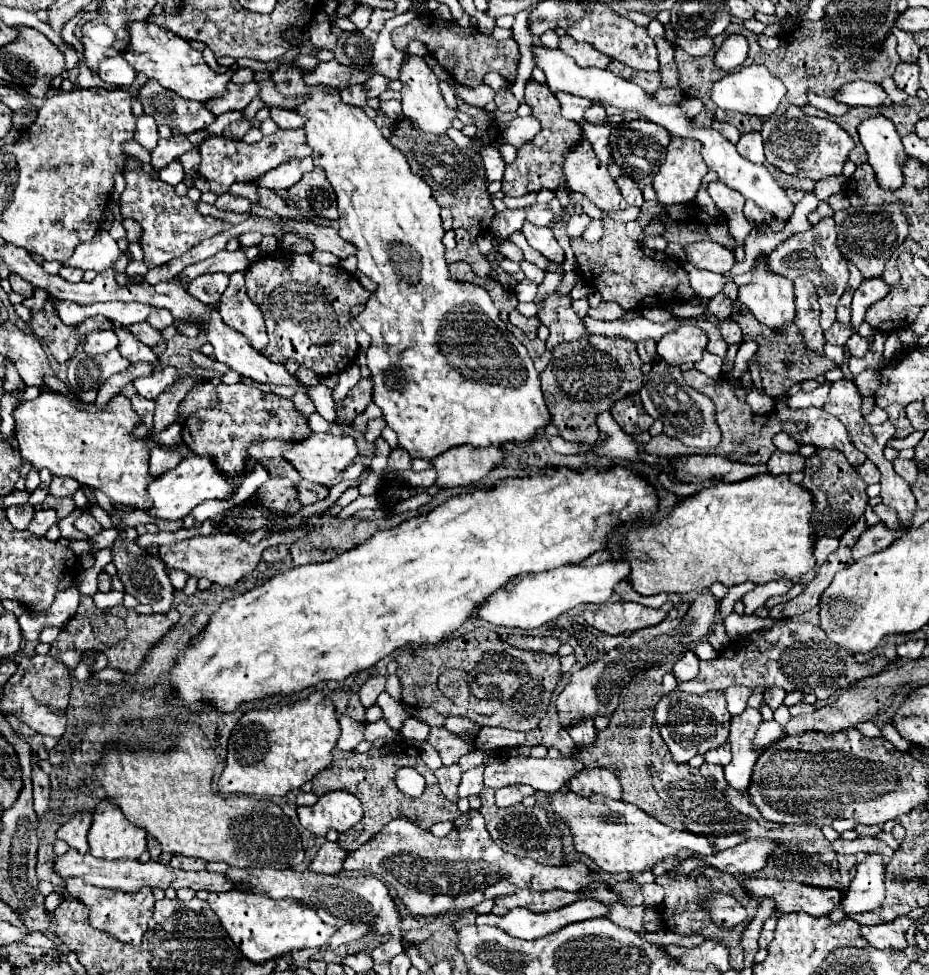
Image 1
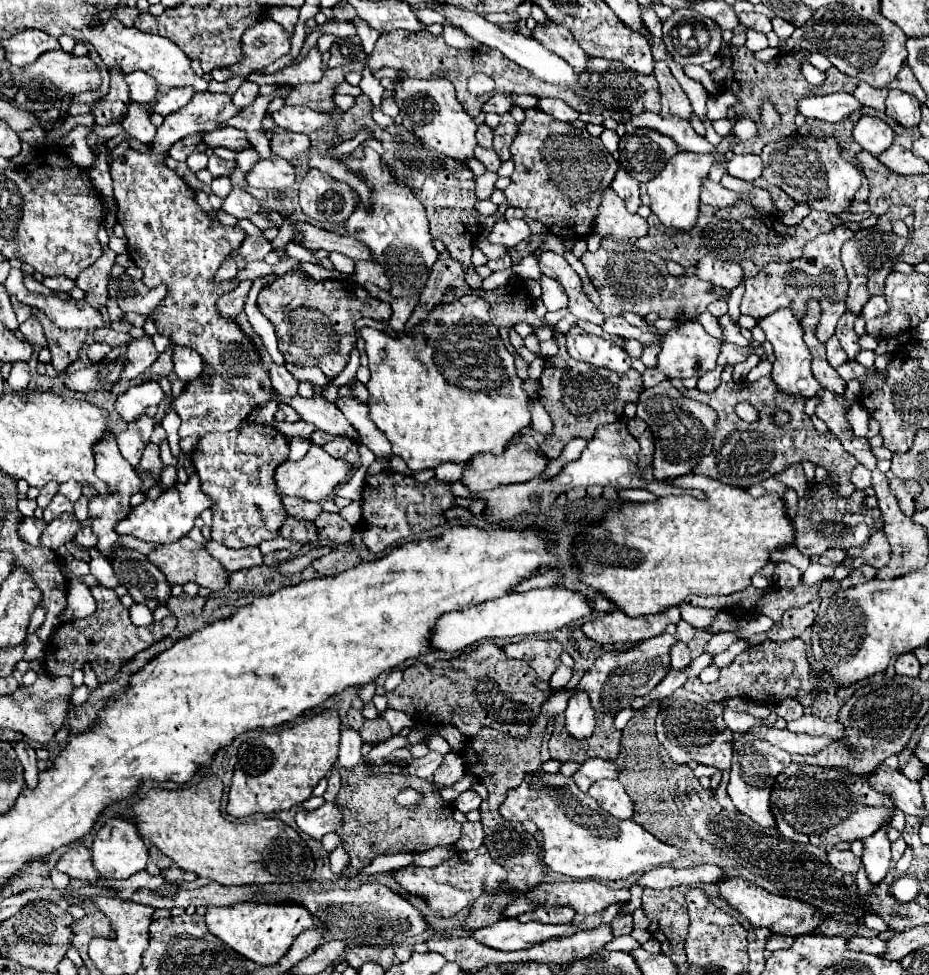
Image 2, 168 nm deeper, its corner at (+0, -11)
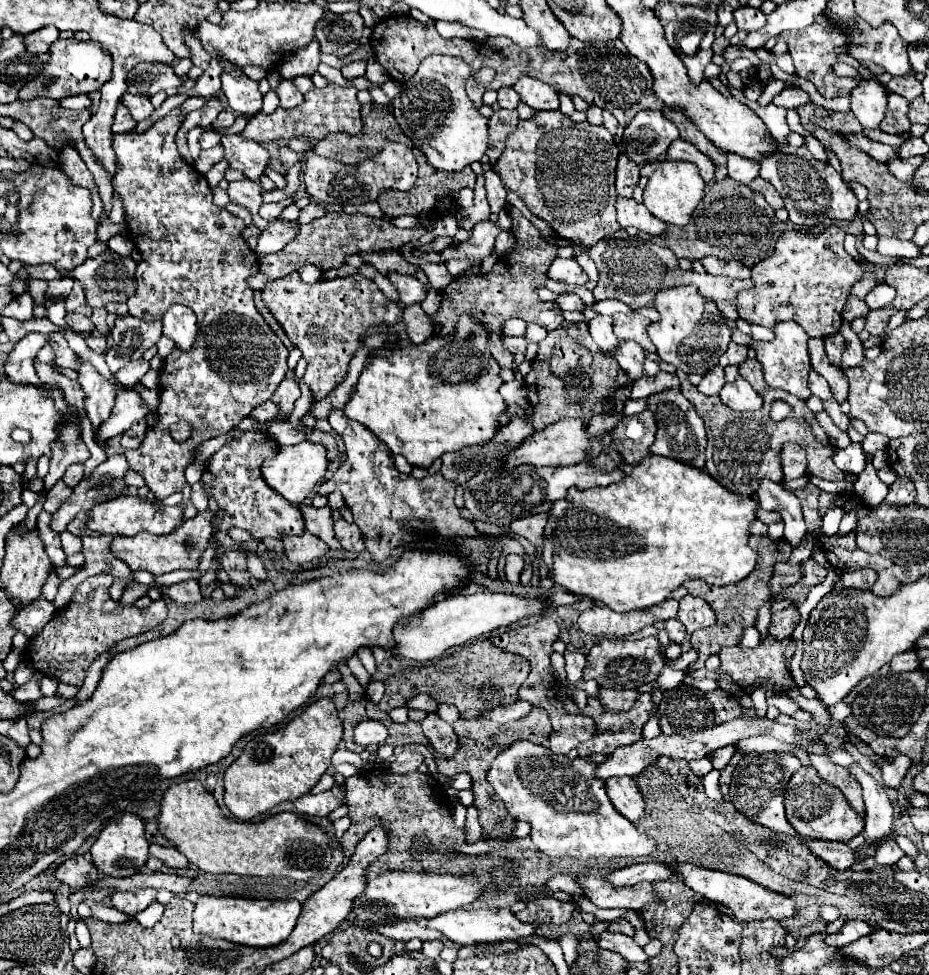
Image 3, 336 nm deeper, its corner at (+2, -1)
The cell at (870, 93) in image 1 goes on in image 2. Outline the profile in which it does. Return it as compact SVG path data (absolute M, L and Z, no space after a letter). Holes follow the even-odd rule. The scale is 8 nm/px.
M833 93L833 95L825 95L825 97L805 97L797 103L797 111L807 117L807 119L821 119L821 121L829 121L829 123L837 123L841 119L845 119L849 113L859 111L861 103L849 95L849 93Z

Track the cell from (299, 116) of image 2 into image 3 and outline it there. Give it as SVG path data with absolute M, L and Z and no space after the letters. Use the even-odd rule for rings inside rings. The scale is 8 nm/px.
M287 79L279 83L277 97L279 97L279 107L283 107L283 109L293 109L293 107L297 107L297 105L303 103L303 95Z

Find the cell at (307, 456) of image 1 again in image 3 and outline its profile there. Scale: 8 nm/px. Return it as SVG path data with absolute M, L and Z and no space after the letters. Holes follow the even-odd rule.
M301 441L291 447L283 447L273 459L267 459L263 463L263 479L279 493L283 495L291 505L303 503L317 485L321 485L323 475L327 471L329 459L327 459L327 449L321 443L311 443L311 441Z

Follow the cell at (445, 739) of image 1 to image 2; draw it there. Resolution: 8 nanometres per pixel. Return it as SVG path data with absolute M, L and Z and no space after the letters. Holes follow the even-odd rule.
M429 751L425 757L413 759L413 761L407 765L407 773L409 773L409 775L415 775L415 777L427 779L427 777L433 775L433 771L439 767L439 763L441 763L441 753Z

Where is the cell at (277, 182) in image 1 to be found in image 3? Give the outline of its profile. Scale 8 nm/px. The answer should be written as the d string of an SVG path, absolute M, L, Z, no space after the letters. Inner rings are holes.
M223 135L221 143L225 147L225 159L231 163L231 169L241 171L251 181L257 181L271 165L271 155L261 143L243 141L239 135Z

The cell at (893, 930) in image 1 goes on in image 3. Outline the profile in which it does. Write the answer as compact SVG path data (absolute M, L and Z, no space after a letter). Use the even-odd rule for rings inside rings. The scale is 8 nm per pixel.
M847 921L839 933L833 933L827 937L827 945L835 947L845 947L865 935L869 935L873 929L865 921Z

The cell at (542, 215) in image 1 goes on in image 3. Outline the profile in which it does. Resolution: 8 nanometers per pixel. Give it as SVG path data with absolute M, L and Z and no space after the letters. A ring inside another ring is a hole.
M491 219L479 221L473 227L471 237L465 243L461 243L457 249L443 249L441 259L443 261L449 261L449 259L471 259L471 261L485 259L493 251L493 241L499 233L503 233L503 229L499 227L497 221L491 221Z

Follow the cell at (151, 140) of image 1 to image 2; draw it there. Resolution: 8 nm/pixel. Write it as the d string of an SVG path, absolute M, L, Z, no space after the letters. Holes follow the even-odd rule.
M129 105L129 113L125 117L123 129L133 135L135 139L139 139L141 143L149 143L155 137L155 125L151 123L151 115L145 111L143 105Z

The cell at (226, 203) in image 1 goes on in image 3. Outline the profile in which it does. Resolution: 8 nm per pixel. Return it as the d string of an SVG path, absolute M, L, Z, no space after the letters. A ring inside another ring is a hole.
M233 181L229 183L229 199L231 203L237 203L237 205L243 205L245 209L249 209L249 213L257 213L257 209L263 205L263 199L261 199L261 185L255 183L255 181Z

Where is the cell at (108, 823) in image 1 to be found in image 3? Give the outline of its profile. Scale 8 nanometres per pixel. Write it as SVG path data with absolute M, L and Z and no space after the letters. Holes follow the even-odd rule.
M125 813L119 821L109 823L109 825L103 827L103 831L99 833L99 837L91 845L89 853L91 853L93 865L103 875L129 877L129 875L139 873L141 867L145 865L147 857L149 857L149 843L145 839L145 825L143 825L143 821L137 815L133 815L133 813Z

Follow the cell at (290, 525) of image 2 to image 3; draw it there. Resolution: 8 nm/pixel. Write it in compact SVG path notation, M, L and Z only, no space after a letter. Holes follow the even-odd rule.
M297 535L285 537L285 553L297 565L307 565L315 559L321 559L327 553L327 545L315 535Z

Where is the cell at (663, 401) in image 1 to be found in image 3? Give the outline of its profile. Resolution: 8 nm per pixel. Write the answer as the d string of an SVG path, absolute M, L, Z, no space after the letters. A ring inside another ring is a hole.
M665 389L661 393L647 397L647 409L655 415L655 421L657 421L657 435L655 435L655 443L651 445L649 453L669 457L669 459L687 463L691 467L703 469L707 439L705 439L703 419L695 411L695 405L691 405L691 401L687 401L679 389Z

